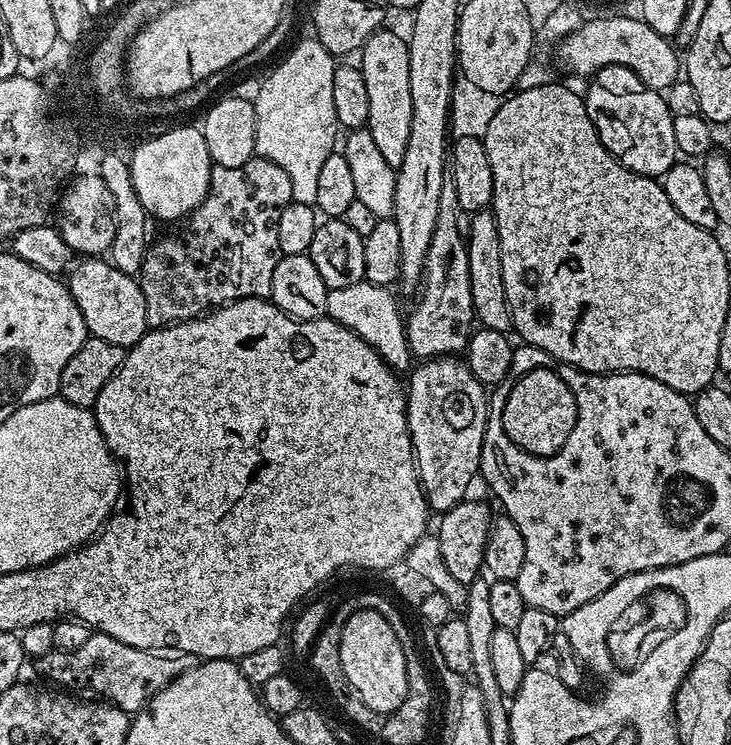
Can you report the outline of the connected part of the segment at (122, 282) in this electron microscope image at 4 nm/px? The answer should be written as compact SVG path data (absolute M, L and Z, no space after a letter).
M84 258L71 265L66 276L66 283L78 310L82 310L82 318L88 327L89 336L97 336L105 342L114 342L114 346L122 346L124 349L133 348L139 340L149 331L146 322L146 298L142 298L140 281L136 276L122 274L107 259L104 258Z

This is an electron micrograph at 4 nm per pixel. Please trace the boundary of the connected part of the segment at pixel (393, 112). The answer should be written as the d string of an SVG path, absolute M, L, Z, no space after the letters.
M381 28L364 43L358 53L358 67L366 78L370 101L368 133L374 138L382 158L386 158L391 168L397 169L402 166L402 158L406 158L406 142L410 142L410 54L407 39L391 32L390 28Z

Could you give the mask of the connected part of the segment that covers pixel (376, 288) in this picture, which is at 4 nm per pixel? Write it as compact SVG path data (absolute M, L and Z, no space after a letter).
M365 279L354 282L354 286L330 288L326 298L326 316L358 334L358 338L362 338L379 356L383 356L393 370L401 370L409 367L408 334L405 317L402 312L400 316L400 308L392 297L392 291L391 287L371 284Z

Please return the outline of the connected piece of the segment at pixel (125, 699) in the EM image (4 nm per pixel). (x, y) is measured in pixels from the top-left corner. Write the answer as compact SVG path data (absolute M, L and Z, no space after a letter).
M93 631L86 643L78 650L62 652L53 650L35 661L36 668L49 680L49 685L68 694L79 694L84 698L95 698L105 704L113 704L129 714L135 714L146 707L174 678L186 674L186 670L196 667L198 657L189 652L165 654L151 648L126 646L118 638Z

